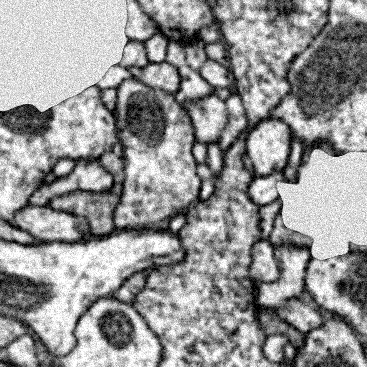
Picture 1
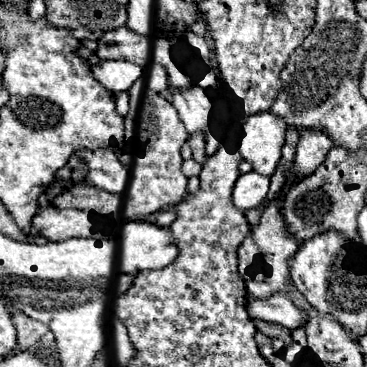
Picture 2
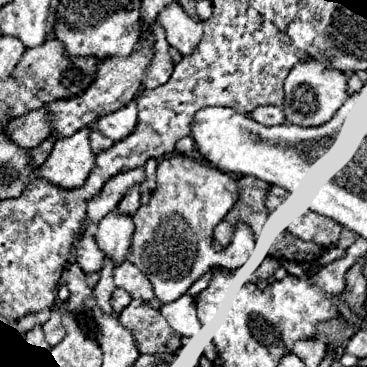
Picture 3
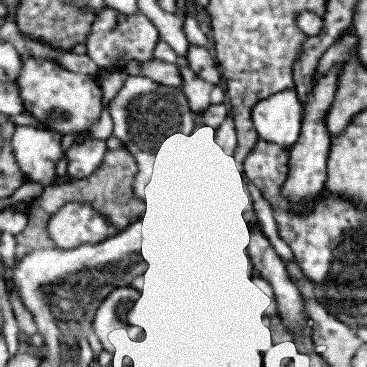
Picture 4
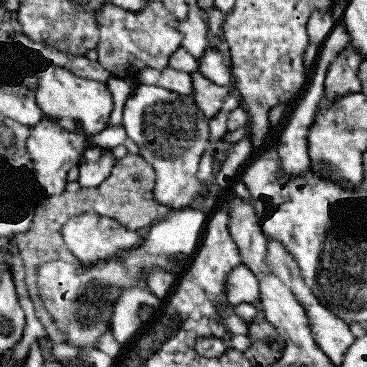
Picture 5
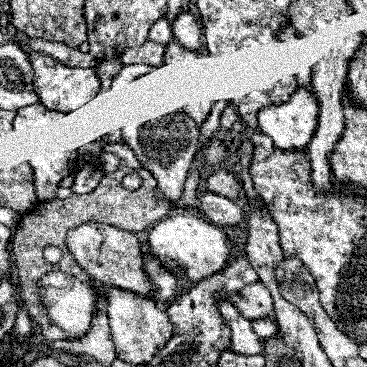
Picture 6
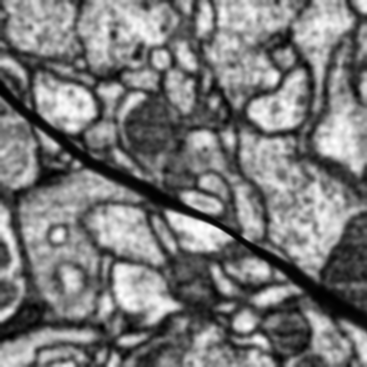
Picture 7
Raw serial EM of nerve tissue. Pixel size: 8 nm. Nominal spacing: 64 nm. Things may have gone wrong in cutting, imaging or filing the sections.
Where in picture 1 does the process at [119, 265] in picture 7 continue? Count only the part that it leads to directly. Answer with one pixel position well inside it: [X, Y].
[113, 343]

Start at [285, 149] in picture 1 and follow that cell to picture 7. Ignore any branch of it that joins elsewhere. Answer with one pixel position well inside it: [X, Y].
[284, 111]

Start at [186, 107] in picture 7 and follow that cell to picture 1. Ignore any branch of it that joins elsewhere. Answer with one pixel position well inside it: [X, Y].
[209, 119]

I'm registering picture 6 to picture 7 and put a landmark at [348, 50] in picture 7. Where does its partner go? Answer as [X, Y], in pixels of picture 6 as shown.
[355, 55]

